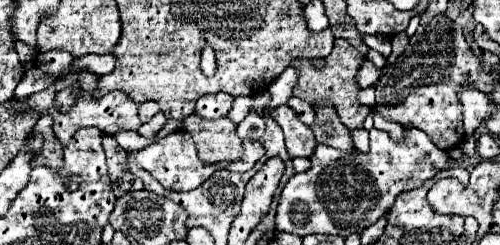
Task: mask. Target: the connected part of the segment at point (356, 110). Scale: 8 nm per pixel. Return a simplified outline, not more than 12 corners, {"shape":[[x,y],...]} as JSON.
{"shape":[[334,39],[324,67],[294,59],[294,97],[330,101],[348,129],[370,107],[358,103],[354,75],[362,61],[346,39]]}

